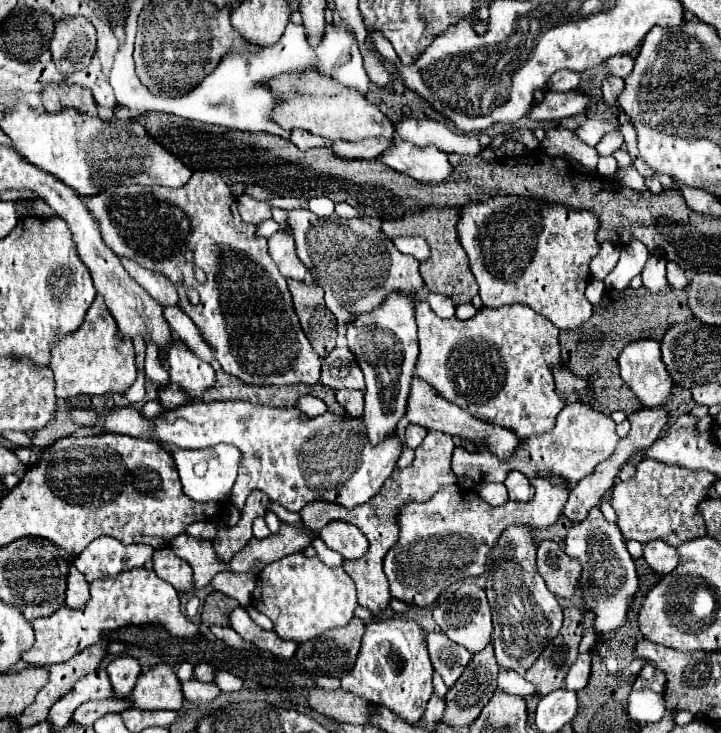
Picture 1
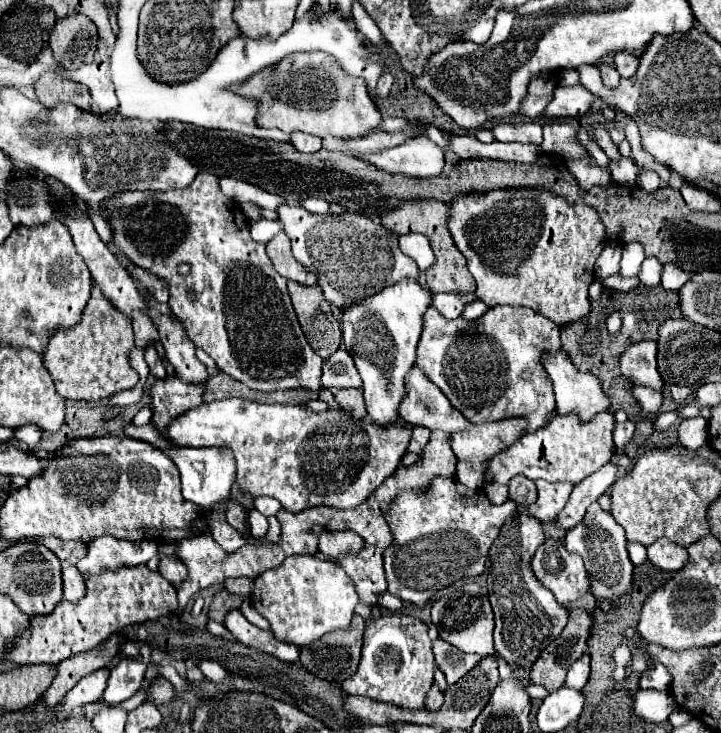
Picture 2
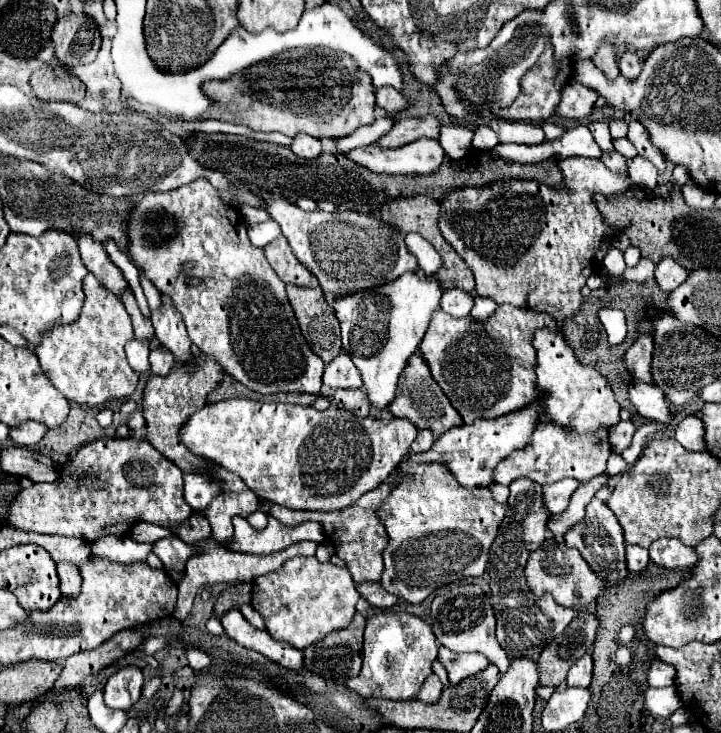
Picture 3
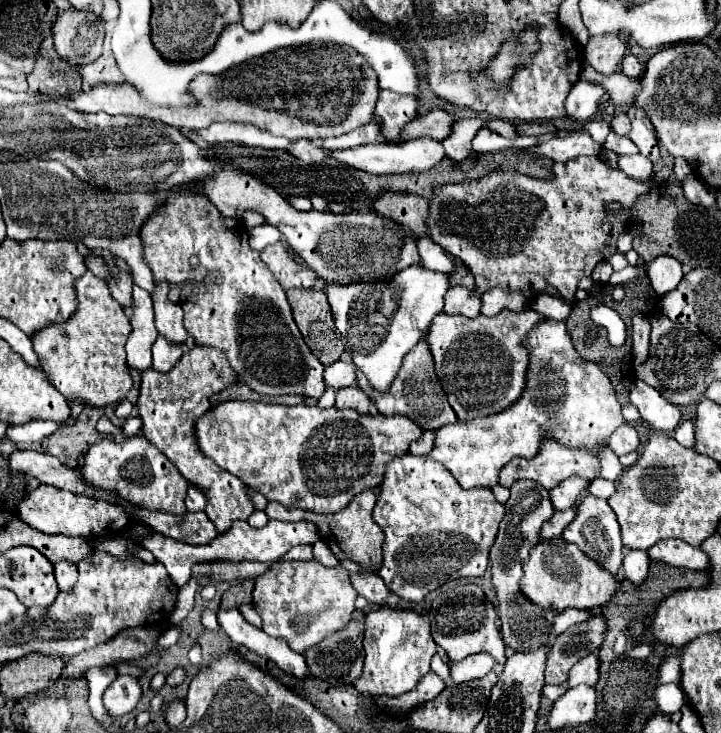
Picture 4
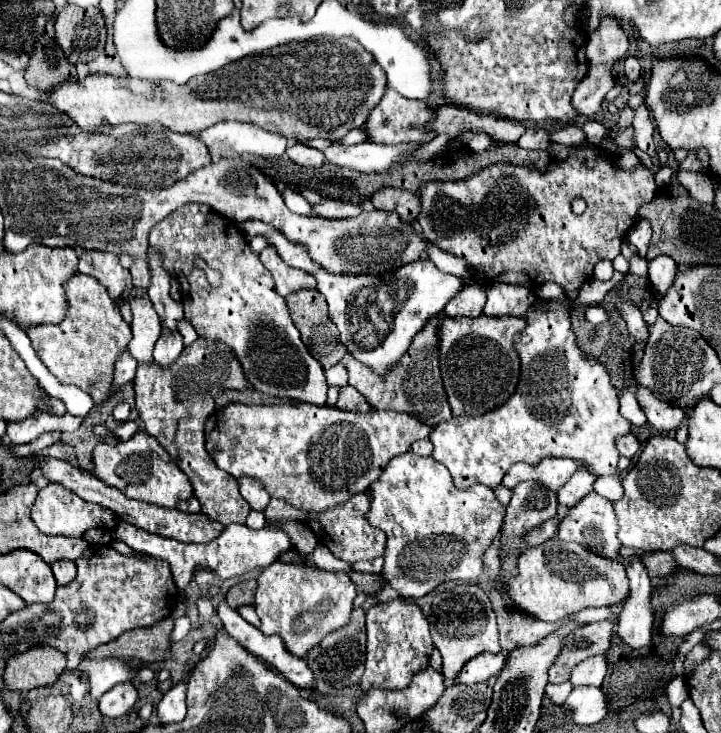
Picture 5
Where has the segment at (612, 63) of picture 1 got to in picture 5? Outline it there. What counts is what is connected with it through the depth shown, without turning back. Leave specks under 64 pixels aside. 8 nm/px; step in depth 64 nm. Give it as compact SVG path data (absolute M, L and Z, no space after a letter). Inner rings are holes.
M626 58L624 60L624 74L630 82L636 82L642 76L642 66L640 66L638 58Z

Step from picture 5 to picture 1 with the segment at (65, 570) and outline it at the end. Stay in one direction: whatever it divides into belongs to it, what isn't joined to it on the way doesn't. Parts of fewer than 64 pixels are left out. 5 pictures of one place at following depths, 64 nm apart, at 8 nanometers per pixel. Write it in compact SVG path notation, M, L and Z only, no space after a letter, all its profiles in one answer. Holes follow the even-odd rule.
M70 566L70 570L68 570L68 588L66 588L66 604L76 608L84 600L88 600L88 582L74 566Z

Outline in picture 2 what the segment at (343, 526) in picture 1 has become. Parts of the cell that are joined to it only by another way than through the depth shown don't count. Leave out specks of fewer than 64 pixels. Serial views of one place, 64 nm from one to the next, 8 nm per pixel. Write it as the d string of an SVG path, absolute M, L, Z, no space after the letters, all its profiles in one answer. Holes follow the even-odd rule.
M323 530L319 538L318 549L328 557L338 558L341 554L356 552L360 550L362 542L358 534L352 534L352 531L328 531Z

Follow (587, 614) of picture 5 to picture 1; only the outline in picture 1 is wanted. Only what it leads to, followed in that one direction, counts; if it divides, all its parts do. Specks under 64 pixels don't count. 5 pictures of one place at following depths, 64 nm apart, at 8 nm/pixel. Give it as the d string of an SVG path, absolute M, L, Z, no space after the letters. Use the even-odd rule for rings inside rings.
M512 472L508 478L506 478L506 488L508 488L508 494L510 494L510 500L518 500L518 502L528 502L534 498L534 488L530 484L530 480L520 474L520 472ZM508 526L492 548L492 564L486 578L486 594L494 620L492 646L502 668L516 670L524 676L546 644L556 638L562 628L564 610L558 598L544 586L540 574L536 574L536 542L530 526Z

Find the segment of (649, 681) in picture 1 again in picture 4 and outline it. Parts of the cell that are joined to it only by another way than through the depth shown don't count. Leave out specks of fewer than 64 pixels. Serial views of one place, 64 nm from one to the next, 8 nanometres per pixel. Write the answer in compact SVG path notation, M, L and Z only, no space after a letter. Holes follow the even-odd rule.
M673 657L666 660L659 668L659 682L660 684L667 684L678 681L681 676L680 659Z

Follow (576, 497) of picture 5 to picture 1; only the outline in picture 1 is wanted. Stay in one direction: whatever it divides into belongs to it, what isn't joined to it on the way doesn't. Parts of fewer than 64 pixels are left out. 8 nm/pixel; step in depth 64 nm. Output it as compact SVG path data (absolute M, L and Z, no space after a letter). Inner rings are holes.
M534 478L530 482L536 488L534 500L508 500L496 508L484 502L472 488L460 484L442 486L426 502L406 502L396 516L396 522L400 524L398 542L384 556L390 594L402 602L428 608L450 584L484 574L486 556L508 524L522 522L532 528L552 526L562 514L570 488L554 486L544 478Z

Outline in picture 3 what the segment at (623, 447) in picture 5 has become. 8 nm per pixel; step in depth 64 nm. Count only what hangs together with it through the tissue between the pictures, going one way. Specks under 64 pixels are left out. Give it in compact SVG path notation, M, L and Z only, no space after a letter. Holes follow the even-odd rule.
M620 422L610 430L610 446L630 446L632 444L632 436L634 436L636 428L632 422Z

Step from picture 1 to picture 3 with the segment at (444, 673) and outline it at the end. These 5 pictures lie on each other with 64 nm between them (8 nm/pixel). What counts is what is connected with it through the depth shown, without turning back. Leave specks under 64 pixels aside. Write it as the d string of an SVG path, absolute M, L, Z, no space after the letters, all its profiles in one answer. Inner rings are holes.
M442 646L438 652L438 658L448 670L448 678L452 684L458 684L468 676L474 676L476 672L484 670L490 664L484 654L452 654L448 648L442 648Z

